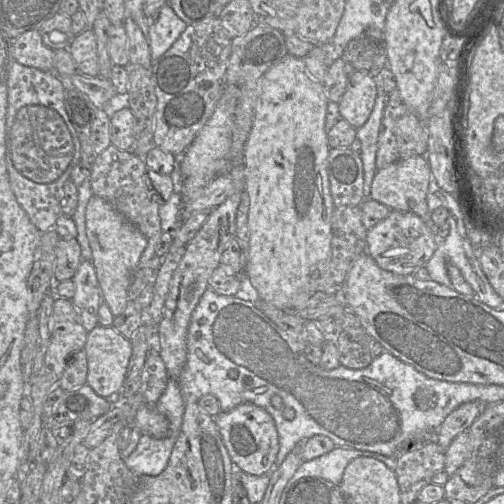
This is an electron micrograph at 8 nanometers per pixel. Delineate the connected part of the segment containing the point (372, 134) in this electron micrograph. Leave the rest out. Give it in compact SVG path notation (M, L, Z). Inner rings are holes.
M379 86L372 112L363 126L357 129L356 138L361 143L361 160L363 163L363 194L364 199L370 199L370 188L376 168L376 152L378 150L378 135L383 112L387 104L387 93Z

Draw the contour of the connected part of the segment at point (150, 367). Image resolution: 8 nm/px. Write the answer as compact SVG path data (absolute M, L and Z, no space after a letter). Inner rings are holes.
M149 352L140 375L145 405L155 406L170 379L159 352Z

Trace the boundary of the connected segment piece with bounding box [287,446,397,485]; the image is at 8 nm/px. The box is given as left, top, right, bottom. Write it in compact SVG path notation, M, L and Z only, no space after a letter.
M335 447L332 451L309 461L302 461L295 474L287 484L294 484L304 477L316 477L340 485L347 465L358 457L372 457L382 461L389 469L395 471L397 458L370 451L361 451L350 447Z

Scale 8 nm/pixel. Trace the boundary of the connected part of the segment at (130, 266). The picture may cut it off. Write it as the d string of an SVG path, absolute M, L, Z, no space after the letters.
M92 195L86 207L85 228L102 301L116 317L126 308L128 289L147 240L139 229L119 214L110 203L95 195Z

